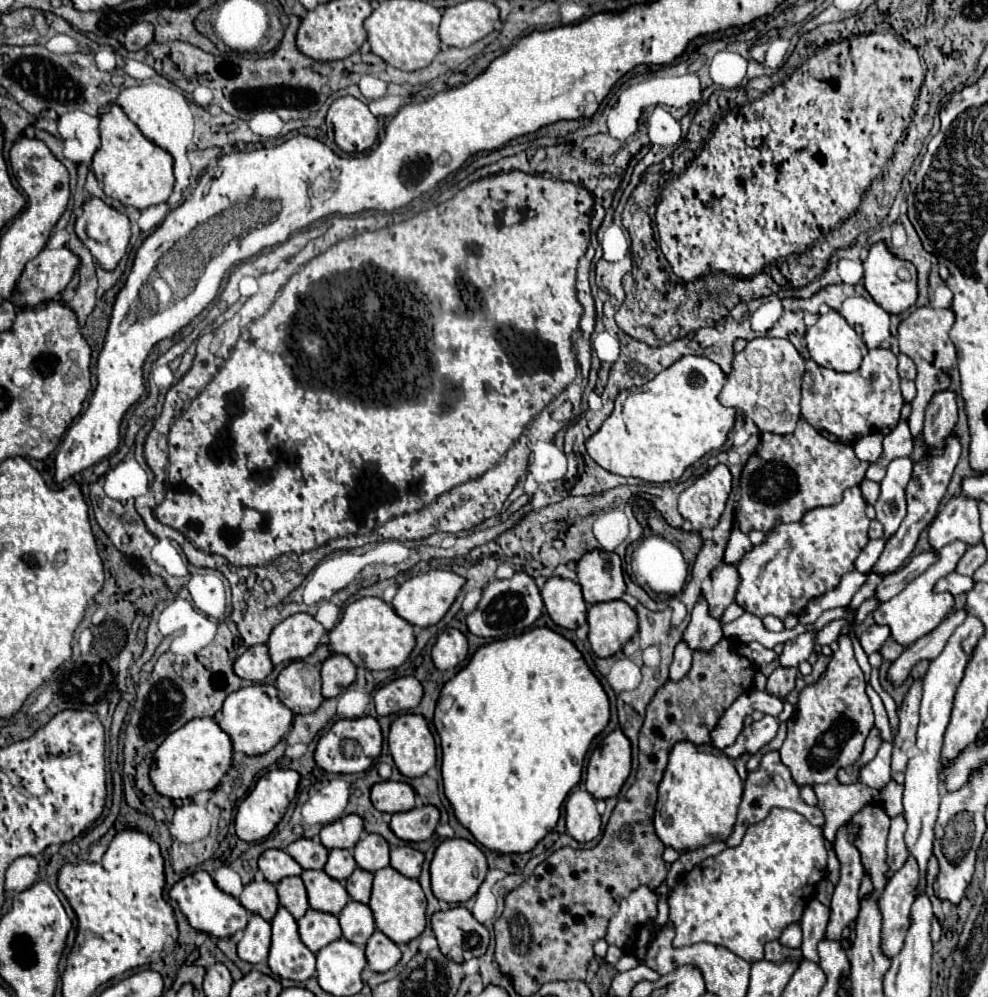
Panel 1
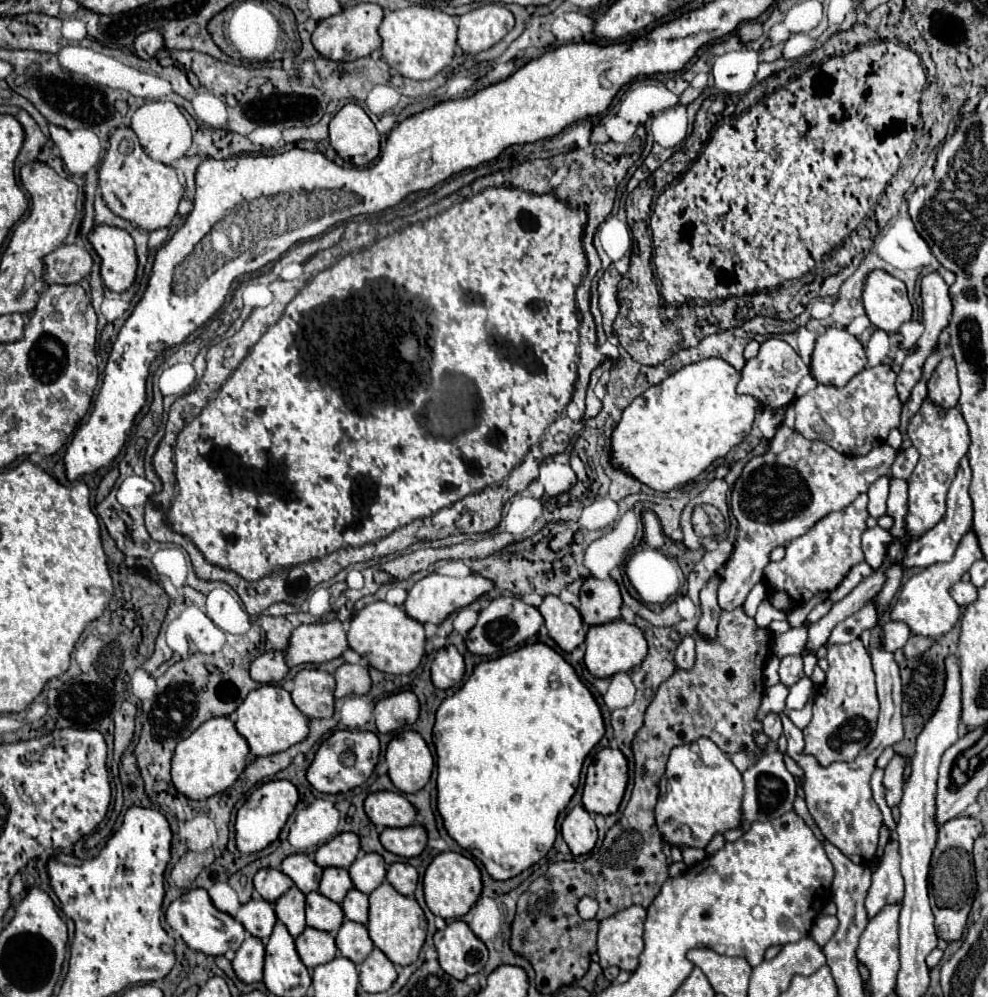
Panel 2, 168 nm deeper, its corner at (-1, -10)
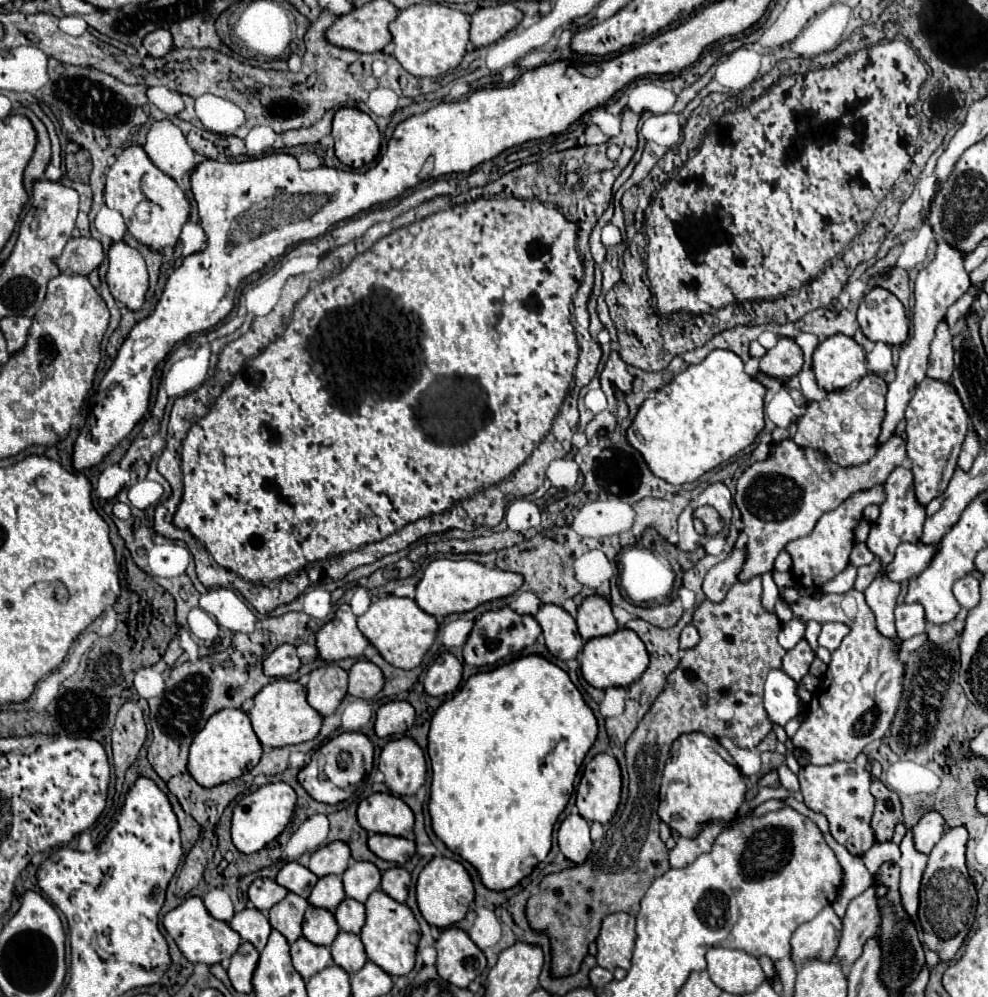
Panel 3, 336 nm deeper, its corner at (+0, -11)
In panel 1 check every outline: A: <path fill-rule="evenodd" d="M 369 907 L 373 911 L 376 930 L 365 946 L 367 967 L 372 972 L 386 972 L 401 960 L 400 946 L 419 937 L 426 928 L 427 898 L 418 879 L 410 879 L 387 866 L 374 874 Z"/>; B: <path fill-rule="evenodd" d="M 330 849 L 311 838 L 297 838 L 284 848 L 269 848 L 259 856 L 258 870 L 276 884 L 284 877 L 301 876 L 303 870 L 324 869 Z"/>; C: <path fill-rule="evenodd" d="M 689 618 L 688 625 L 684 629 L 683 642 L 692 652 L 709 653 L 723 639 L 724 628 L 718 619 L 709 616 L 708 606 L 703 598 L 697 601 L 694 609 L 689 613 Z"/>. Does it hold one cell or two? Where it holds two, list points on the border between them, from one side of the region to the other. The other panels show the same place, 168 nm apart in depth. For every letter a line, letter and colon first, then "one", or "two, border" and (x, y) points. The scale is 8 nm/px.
A: two, border (376, 930), (384, 932), (400, 945)
B: two, border (285, 849), (293, 859), (303, 869)
C: one

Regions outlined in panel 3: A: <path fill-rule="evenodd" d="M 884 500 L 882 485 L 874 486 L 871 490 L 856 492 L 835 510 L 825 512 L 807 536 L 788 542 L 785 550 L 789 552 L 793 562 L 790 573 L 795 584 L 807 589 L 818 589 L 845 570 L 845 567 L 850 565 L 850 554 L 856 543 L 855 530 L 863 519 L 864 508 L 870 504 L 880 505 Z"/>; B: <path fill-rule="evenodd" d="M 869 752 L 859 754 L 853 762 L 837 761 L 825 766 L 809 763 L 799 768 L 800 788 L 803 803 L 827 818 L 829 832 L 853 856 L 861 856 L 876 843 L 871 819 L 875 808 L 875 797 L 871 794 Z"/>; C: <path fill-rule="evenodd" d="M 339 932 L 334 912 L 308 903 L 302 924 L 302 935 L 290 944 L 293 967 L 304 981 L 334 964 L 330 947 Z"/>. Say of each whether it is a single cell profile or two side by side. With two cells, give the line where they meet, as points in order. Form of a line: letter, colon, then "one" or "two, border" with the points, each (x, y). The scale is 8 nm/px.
A: one
B: one
C: two, border (302, 935), (314, 943), (329, 947)

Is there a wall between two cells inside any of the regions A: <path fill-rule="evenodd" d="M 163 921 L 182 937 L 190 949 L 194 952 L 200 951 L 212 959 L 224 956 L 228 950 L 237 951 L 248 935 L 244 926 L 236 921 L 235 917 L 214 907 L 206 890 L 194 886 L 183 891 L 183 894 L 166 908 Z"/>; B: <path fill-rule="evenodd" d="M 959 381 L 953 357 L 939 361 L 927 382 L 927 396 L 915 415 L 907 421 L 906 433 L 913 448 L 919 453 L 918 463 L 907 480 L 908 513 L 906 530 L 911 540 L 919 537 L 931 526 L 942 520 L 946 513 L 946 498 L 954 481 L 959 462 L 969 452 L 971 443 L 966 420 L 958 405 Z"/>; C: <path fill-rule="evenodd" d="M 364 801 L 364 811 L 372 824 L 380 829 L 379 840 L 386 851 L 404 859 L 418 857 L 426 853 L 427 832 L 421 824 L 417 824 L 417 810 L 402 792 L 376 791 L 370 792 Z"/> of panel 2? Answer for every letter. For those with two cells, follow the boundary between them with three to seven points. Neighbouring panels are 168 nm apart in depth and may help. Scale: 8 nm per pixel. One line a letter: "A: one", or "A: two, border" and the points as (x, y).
A: one
B: two, border (926, 396), (929, 396), (946, 408), (956, 406)
C: two, border (416, 824), (405, 827), (388, 826), (380, 829)

